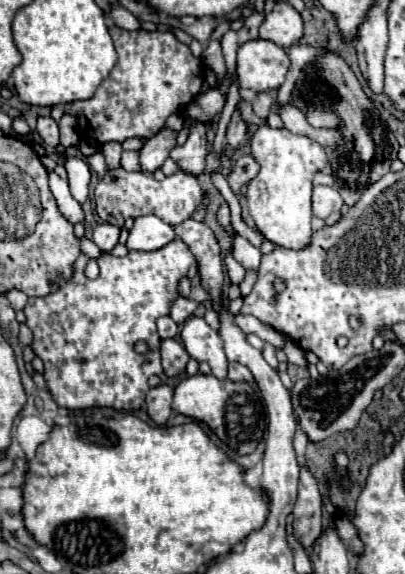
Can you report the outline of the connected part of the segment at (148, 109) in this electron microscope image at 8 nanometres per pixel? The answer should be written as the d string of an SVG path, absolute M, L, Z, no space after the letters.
M111 24L109 34L119 54L115 68L89 100L71 102L65 112L75 116L77 134L87 142L123 142L133 136L151 138L159 132L169 112L179 112L181 102L191 102L201 92L205 66L171 32L127 32Z

